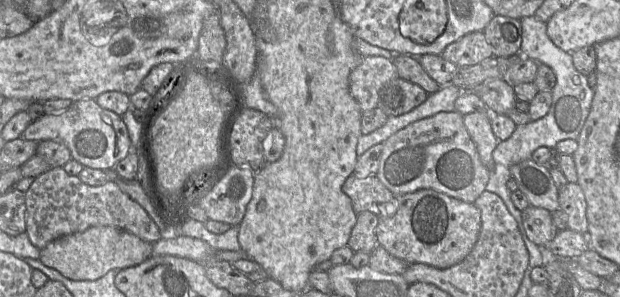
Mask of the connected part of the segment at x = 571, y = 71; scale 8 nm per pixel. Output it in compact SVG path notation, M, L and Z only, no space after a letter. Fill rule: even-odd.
M536 16L524 17L520 21L522 25L522 43L519 55L549 66L556 75L556 84L552 90L552 102L548 113L538 120L517 126L508 139L498 142L493 151L494 167L490 171L486 190L497 194L516 220L522 240L529 253L528 267L535 268L544 266L548 256L543 251L543 248L530 241L526 235L521 211L514 206L511 200L511 192L507 187L507 182L511 178L510 168L514 164L531 159L533 152L539 147L553 149L562 140L577 140L590 113L595 90L588 85L587 76L574 67L572 54L561 50L549 38L545 22L542 22Z

